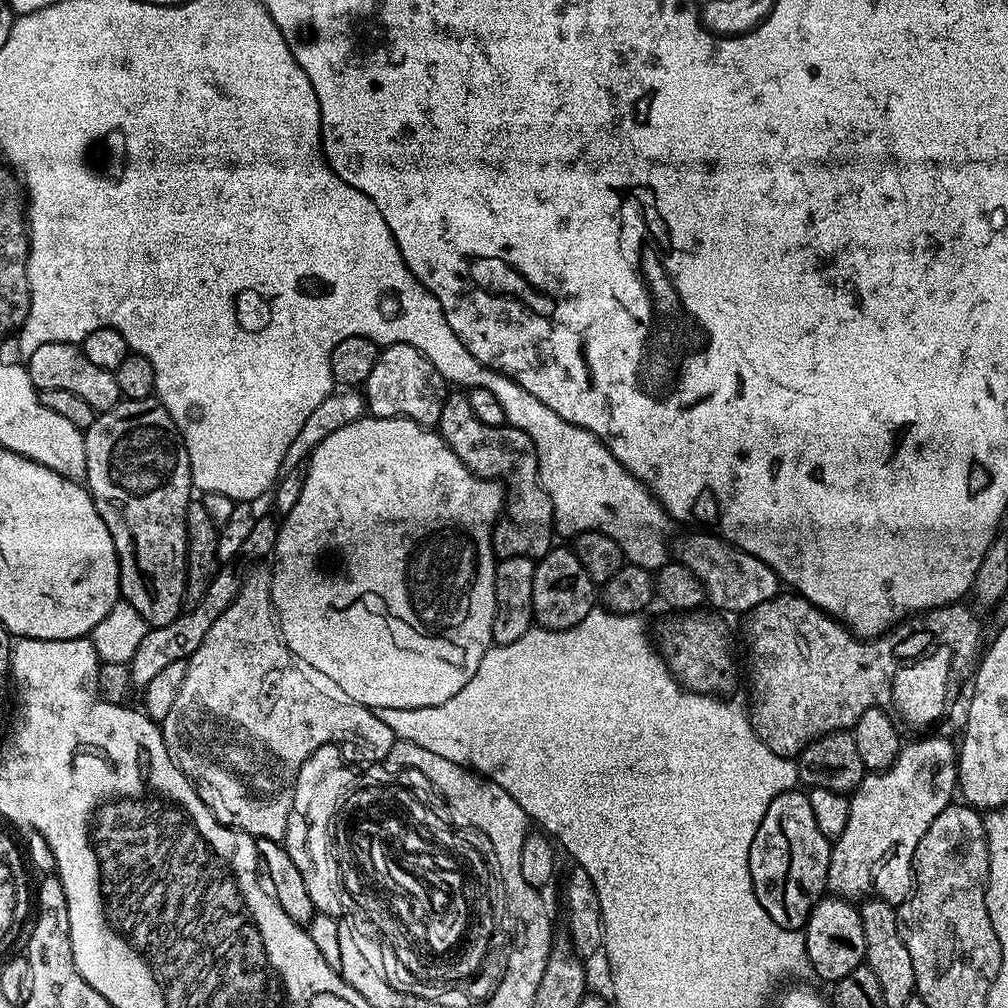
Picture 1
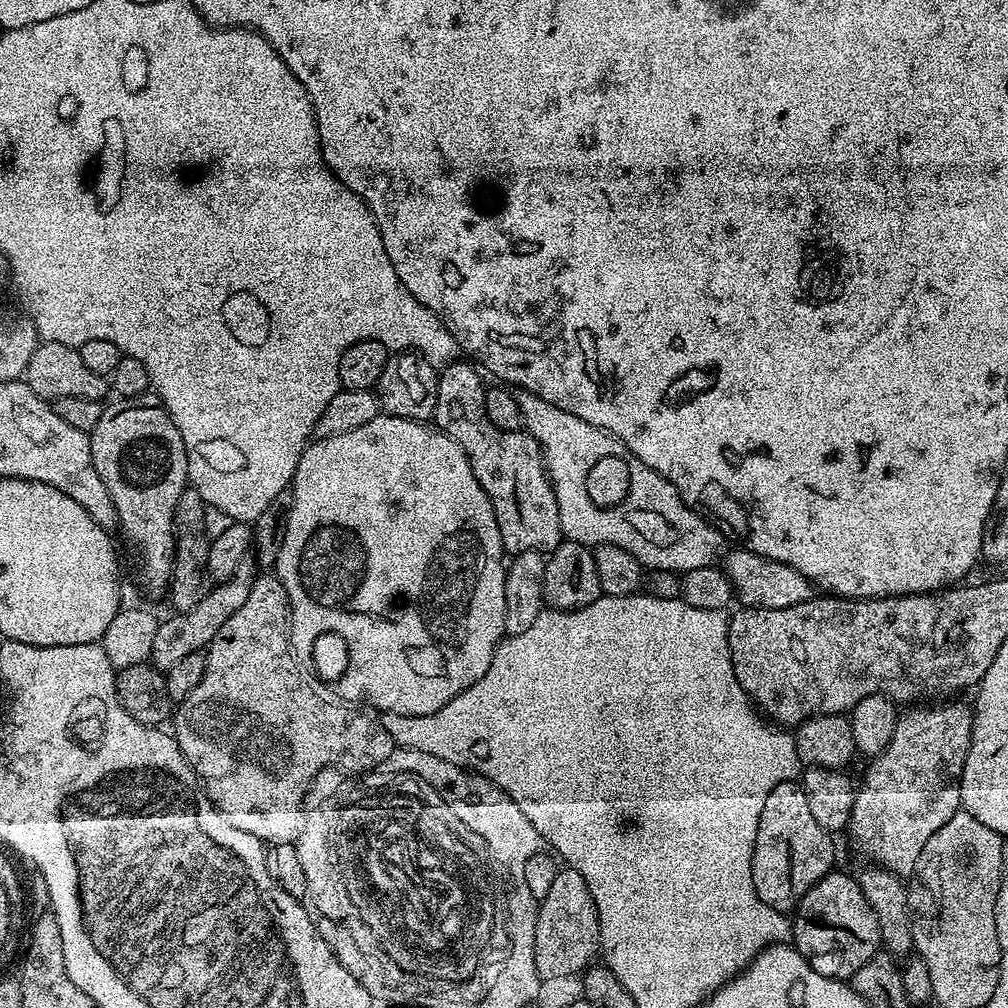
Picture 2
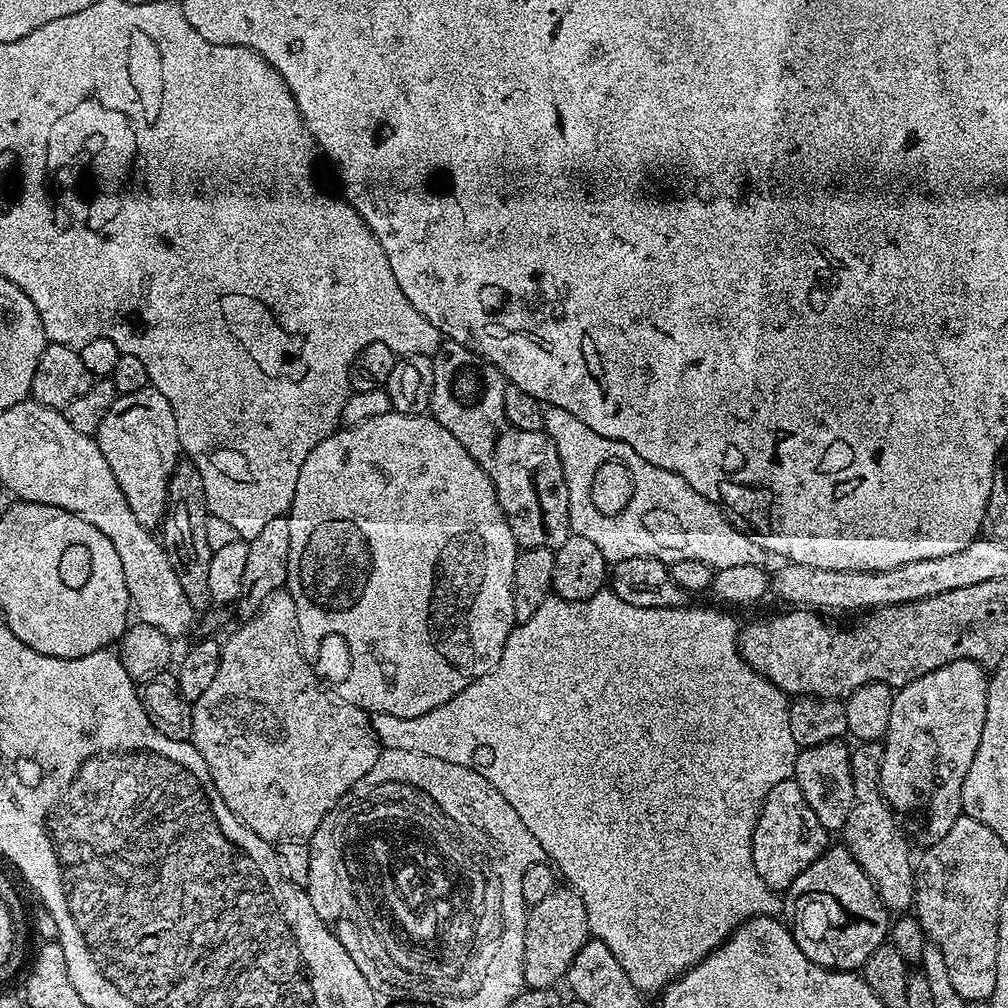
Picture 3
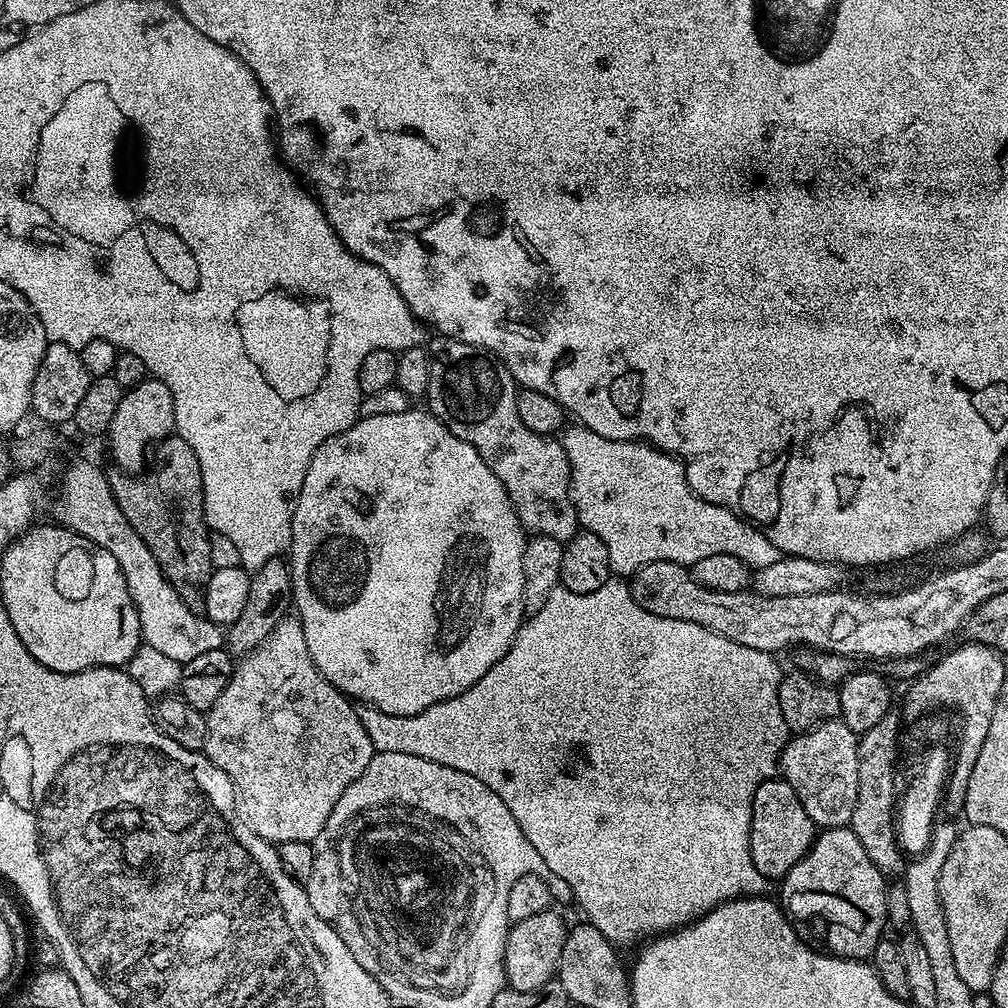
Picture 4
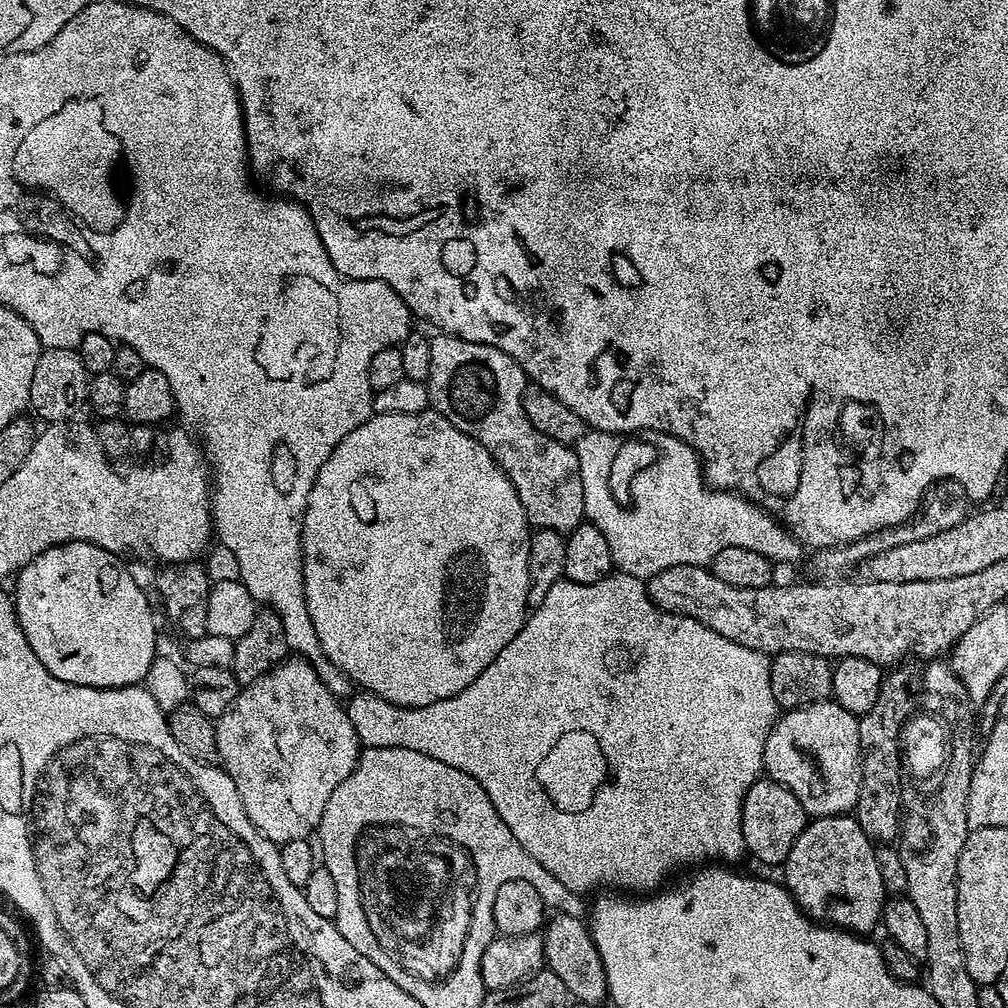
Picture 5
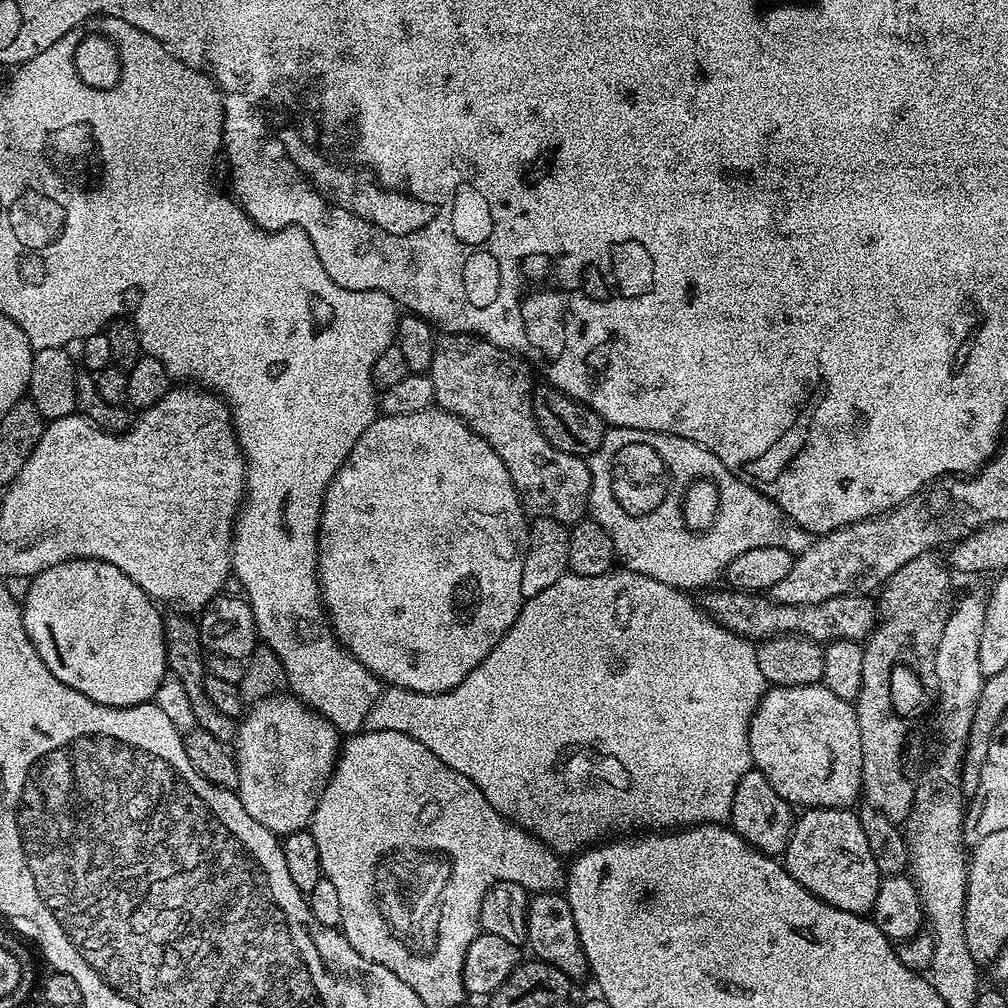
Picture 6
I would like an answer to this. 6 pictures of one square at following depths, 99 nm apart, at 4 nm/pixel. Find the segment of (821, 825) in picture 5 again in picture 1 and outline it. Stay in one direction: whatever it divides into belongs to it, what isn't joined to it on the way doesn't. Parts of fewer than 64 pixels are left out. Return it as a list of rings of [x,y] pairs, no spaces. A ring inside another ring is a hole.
[[[835,894],[825,895],[814,906],[802,931],[811,971],[816,971],[822,979],[829,982],[841,980],[850,974],[850,970],[865,963],[866,930],[862,930],[860,910],[853,901]]]

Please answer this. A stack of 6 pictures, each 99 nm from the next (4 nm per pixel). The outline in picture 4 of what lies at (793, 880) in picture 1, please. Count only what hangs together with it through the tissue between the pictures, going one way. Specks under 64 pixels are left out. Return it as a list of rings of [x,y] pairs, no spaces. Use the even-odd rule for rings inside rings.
[[[773,778],[762,782],[758,790],[754,790],[752,803],[752,825],[750,826],[750,858],[754,858],[754,866],[758,866],[758,874],[767,876],[769,881],[779,881],[810,850],[813,840],[818,835],[816,823],[806,814],[806,806],[798,802],[798,794],[783,778]]]

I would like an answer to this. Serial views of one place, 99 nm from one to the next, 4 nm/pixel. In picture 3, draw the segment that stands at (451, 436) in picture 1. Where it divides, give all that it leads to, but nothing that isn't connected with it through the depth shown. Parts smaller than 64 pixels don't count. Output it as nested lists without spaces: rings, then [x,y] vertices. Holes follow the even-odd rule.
[[[445,339],[435,356],[431,357],[434,370],[434,386],[432,387],[432,402],[430,415],[437,420],[486,470],[486,478],[496,491],[498,506],[502,506],[502,514],[514,534],[517,545],[525,548],[560,548],[562,542],[570,535],[568,527],[568,491],[566,478],[562,470],[562,462],[558,458],[558,450],[552,439],[542,432],[527,432],[510,426],[506,414],[502,410],[502,394],[504,393],[505,378],[491,362],[484,360],[472,349],[458,342]]]

